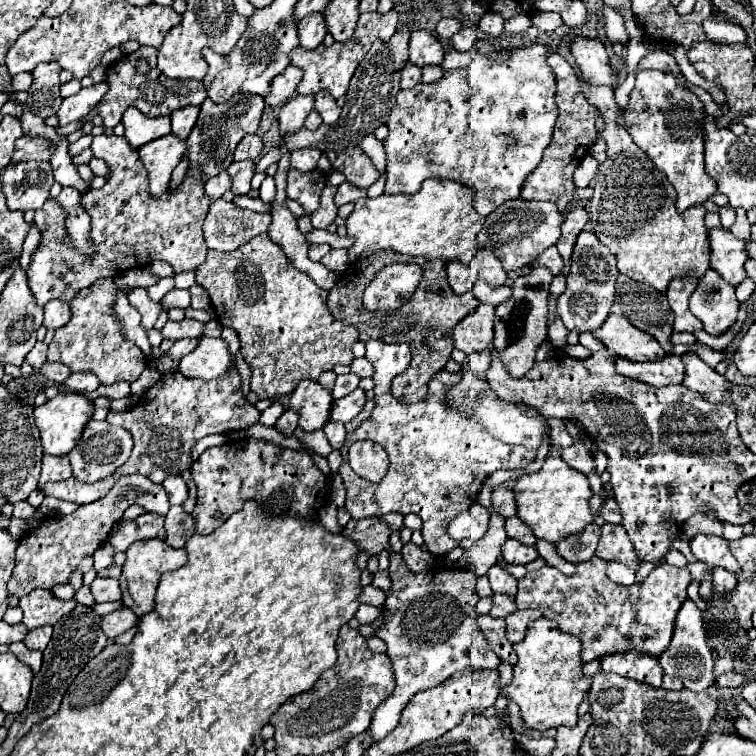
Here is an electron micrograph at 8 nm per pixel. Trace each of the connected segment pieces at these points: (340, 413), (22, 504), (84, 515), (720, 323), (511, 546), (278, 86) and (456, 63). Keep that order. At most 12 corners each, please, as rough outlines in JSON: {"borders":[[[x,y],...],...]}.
{"borders":[[[360,388],[336,400],[330,422],[350,422],[362,410]],[[28,500],[14,504],[14,516],[28,520],[36,514]],[[120,476],[104,498],[44,518],[18,542],[8,592],[92,568],[132,504],[162,516],[162,484]],[[706,270],[690,312],[708,334],[726,332],[738,316],[734,288]],[[508,538],[502,548],[506,564],[528,564],[538,558],[532,546]],[[290,64],[272,80],[266,104],[284,104],[294,96],[302,70]],[[446,52],[444,70],[470,64],[470,52]]]}

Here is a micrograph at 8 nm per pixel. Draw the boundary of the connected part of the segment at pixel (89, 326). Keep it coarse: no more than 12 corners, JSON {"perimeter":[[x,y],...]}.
{"perimeter":[[110,278],[76,292],[48,360],[106,386],[146,356],[122,338]]}

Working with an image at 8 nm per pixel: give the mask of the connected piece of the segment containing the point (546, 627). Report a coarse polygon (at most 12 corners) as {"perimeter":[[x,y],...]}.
{"perimeter":[[538,618],[500,696],[524,726],[574,726],[580,640]]}

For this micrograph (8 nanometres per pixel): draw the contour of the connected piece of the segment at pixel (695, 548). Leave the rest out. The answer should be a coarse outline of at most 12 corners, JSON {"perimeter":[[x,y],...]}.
{"perimeter":[[696,534],[694,558],[710,568],[740,574],[740,566],[722,536]]}

